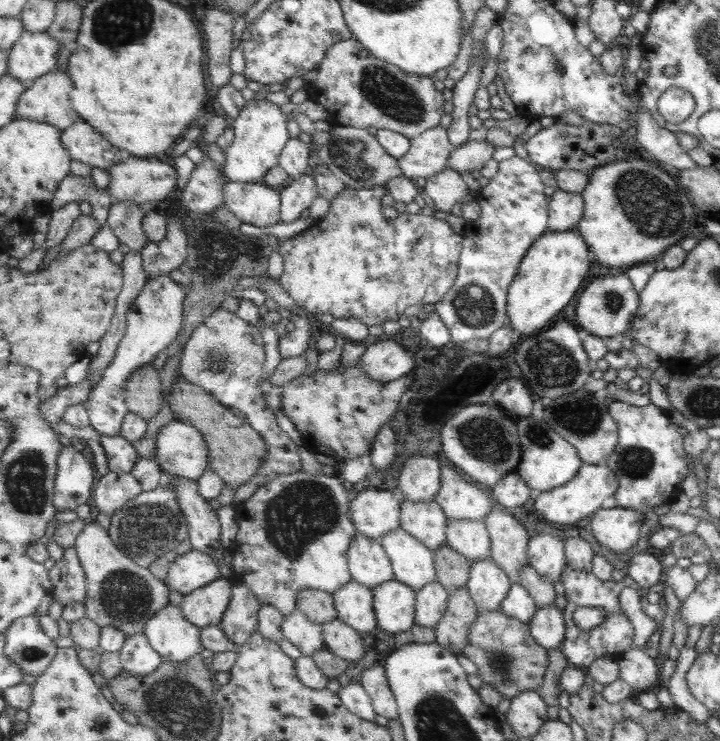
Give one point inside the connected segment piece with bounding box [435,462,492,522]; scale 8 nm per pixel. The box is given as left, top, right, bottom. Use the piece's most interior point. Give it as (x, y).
(460, 501)

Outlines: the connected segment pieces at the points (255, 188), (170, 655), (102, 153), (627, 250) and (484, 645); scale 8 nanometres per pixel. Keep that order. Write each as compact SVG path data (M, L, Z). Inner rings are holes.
M228 182L225 196L225 206L243 223L263 228L281 223L280 191L265 183Z
M171 602L148 622L145 634L165 661L185 662L205 652L200 626L189 622L182 607Z
M83 117L73 126L62 131L62 143L72 156L72 160L89 163L92 168L113 168L120 162L107 162L107 152L113 150L117 158L121 158L121 151L114 146Z
M621 157L610 163L602 164L588 172L587 184L580 192L583 201L583 212L574 231L585 242L587 250L593 253L593 260L601 266L631 266L631 264L653 262L669 246L679 246L686 238L685 234L690 224L694 222L693 205L685 196L686 192L671 176L663 170L643 162Z
M501 610L476 613L462 655L475 664L482 682L492 686L505 699L517 697L527 690L536 690L548 665L546 649L530 637L528 625Z

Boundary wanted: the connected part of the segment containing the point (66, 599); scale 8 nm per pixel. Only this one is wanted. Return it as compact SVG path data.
M76 547L64 549L63 557L50 568L55 600L63 606L74 602L86 604L88 582Z

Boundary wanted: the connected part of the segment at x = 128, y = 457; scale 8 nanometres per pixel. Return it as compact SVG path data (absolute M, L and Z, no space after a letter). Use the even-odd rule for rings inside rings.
M97 433L97 439L106 450L110 468L113 471L132 472L139 460L140 454L135 445L120 434L107 436Z

